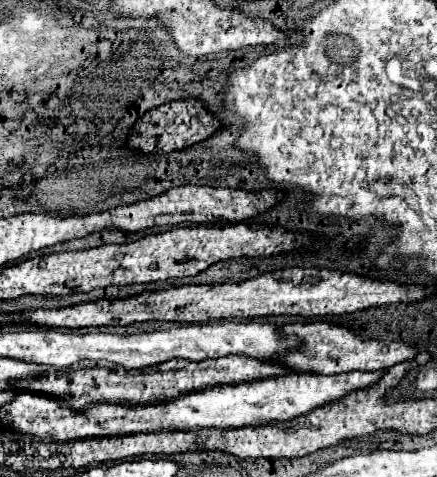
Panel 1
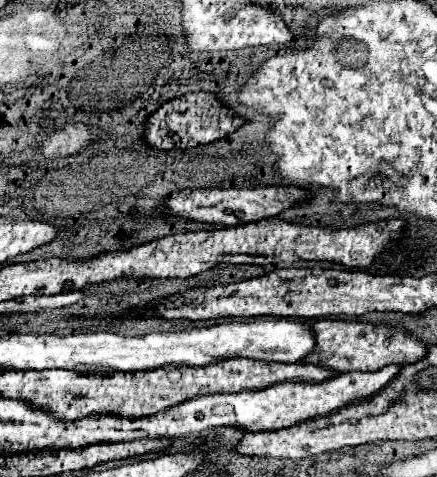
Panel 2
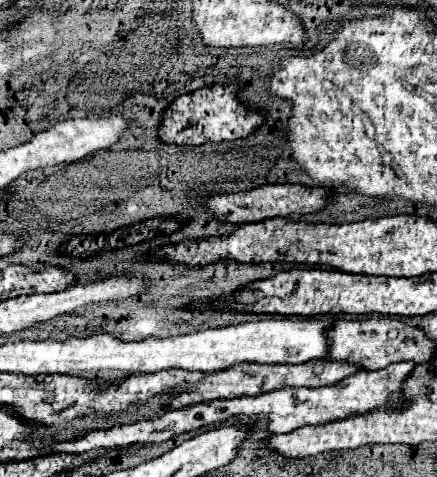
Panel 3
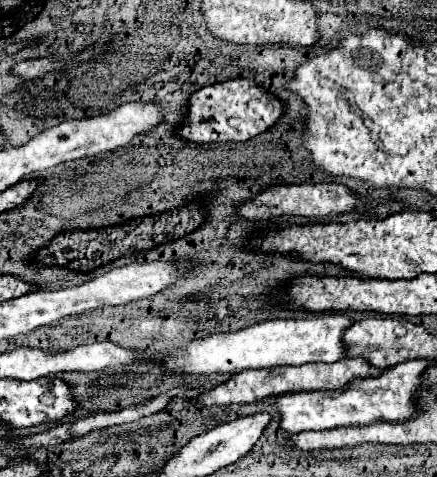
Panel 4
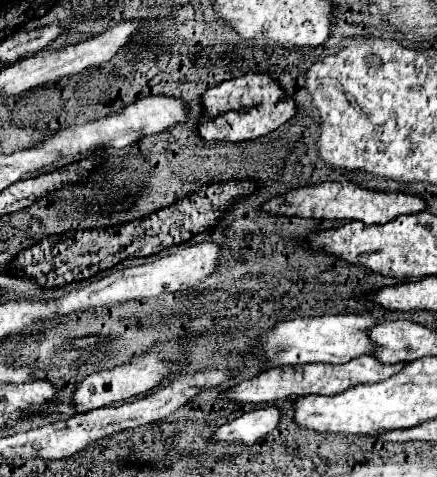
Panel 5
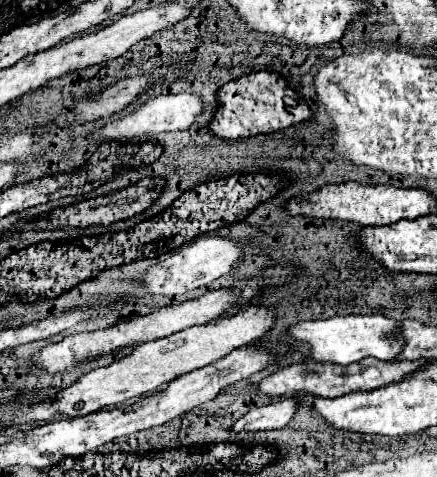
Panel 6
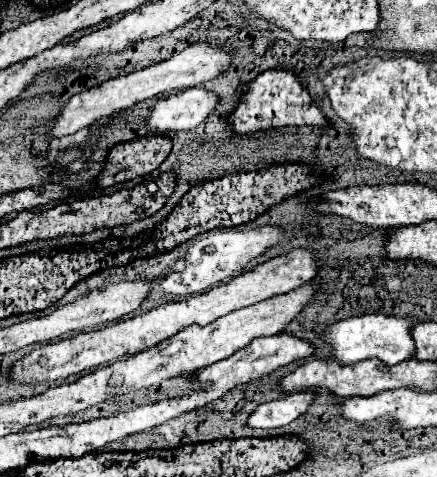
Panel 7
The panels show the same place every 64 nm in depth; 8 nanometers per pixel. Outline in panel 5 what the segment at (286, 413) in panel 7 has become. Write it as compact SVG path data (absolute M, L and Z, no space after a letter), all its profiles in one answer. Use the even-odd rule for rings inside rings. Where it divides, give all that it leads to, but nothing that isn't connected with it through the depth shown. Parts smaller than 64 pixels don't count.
M266 406L266 408L244 412L234 422L220 426L214 434L214 440L226 440L234 444L252 446L258 438L262 438L264 434L270 434L280 424L282 416L284 412L278 406Z

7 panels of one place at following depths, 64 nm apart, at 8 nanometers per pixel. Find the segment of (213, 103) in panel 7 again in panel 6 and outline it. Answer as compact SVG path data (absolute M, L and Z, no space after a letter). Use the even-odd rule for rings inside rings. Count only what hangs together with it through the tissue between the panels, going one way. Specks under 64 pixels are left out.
M194 92L156 96L156 98L150 98L144 106L140 106L134 114L130 114L118 122L110 122L104 128L100 128L98 132L94 132L90 136L90 142L98 142L102 136L110 138L110 140L118 140L118 142L130 142L134 136L140 136L140 134L160 134L160 132L170 132L170 130L186 130L194 124L196 116L200 116L202 110L204 110L202 98L200 98L200 94L194 94Z

